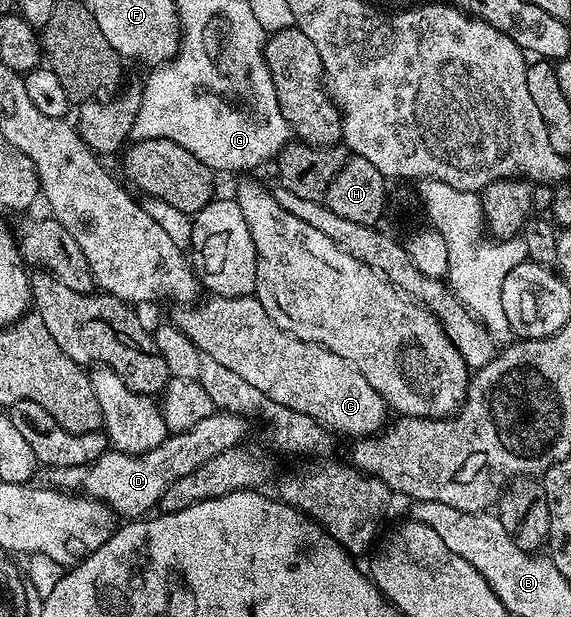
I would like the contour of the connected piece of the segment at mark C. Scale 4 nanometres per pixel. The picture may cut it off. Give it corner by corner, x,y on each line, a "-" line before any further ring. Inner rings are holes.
255,294
242,297
208,297
195,305
180,305
170,316
172,326
177,327
186,337
196,343
196,347
205,355
229,366
247,383
260,389
262,393
286,409
297,410
321,423
332,433
341,431
351,437
371,437
383,432
389,422
390,408
379,393
366,381
366,377
350,361
338,357
330,349
317,343
307,343
290,333
283,331
262,309

